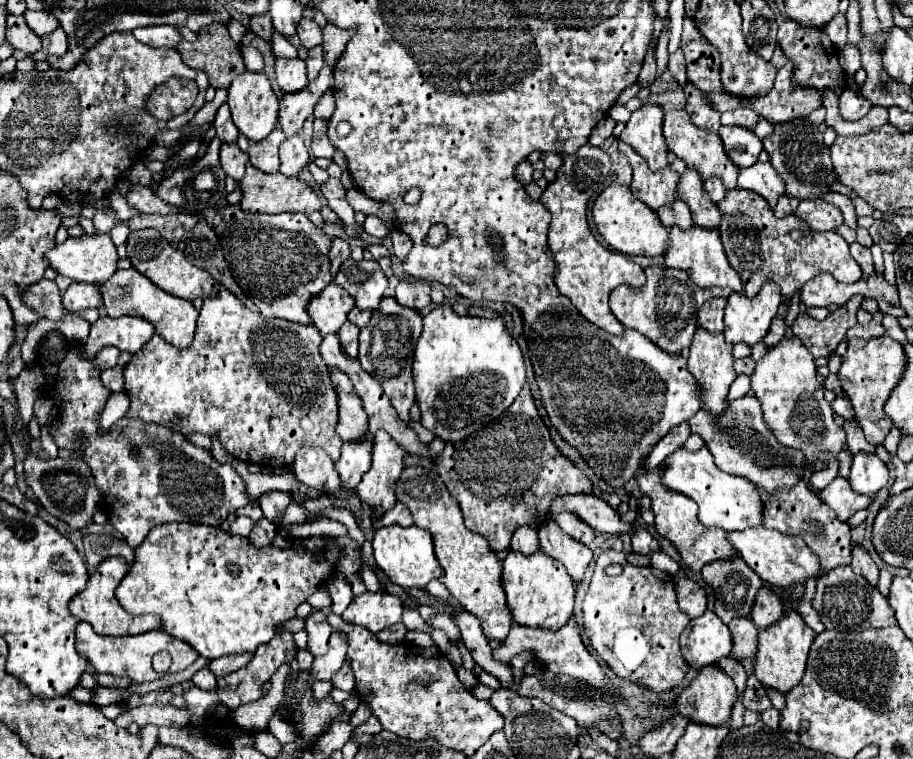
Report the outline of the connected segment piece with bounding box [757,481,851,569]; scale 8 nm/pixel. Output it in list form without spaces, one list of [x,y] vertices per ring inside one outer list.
[[[799,481],[795,487],[781,487],[773,495],[765,489],[757,487],[763,499],[763,525],[769,529],[777,529],[785,535],[799,535],[807,547],[817,553],[823,569],[835,569],[839,565],[851,563],[851,533],[849,525],[835,519],[835,513],[817,497],[813,495],[805,481]]]

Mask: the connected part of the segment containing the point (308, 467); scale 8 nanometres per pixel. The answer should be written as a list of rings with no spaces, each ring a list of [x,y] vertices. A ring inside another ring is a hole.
[[[303,447],[297,451],[293,461],[293,475],[299,483],[319,493],[335,493],[341,485],[339,473],[335,471],[331,457],[317,447]]]

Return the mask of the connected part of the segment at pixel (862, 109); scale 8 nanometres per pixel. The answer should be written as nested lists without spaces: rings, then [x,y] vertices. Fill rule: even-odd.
[[[845,89],[843,95],[839,97],[839,111],[841,111],[841,117],[847,121],[857,121],[865,117],[871,107],[873,107],[871,101],[867,101],[865,97],[861,97],[859,91],[853,91],[853,89]]]

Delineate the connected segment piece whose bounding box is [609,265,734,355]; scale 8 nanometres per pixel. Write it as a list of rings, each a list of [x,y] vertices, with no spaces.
[[[663,265],[647,267],[645,275],[647,283],[639,291],[631,291],[629,287],[617,287],[611,293],[609,305],[613,315],[619,319],[619,323],[623,323],[625,329],[639,331],[669,355],[679,355],[685,347],[691,345],[691,339],[695,335],[695,315],[707,299],[729,297],[734,293],[728,287],[711,287],[707,291],[701,291],[701,287],[695,287],[691,283],[691,277],[685,271],[667,269]]]

